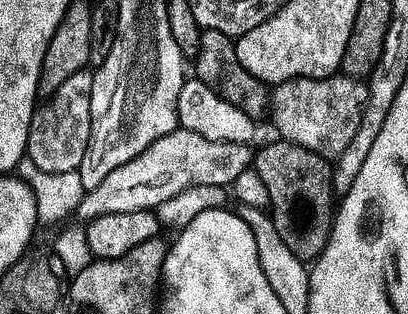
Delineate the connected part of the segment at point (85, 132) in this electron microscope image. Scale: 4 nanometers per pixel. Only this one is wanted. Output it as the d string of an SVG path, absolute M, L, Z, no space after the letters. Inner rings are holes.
M86 70L80 71L68 82L64 82L64 86L60 86L60 90L56 90L45 101L43 108L41 105L35 111L34 119L30 122L28 152L53 174L79 170L84 162L92 134L92 90L93 75Z

